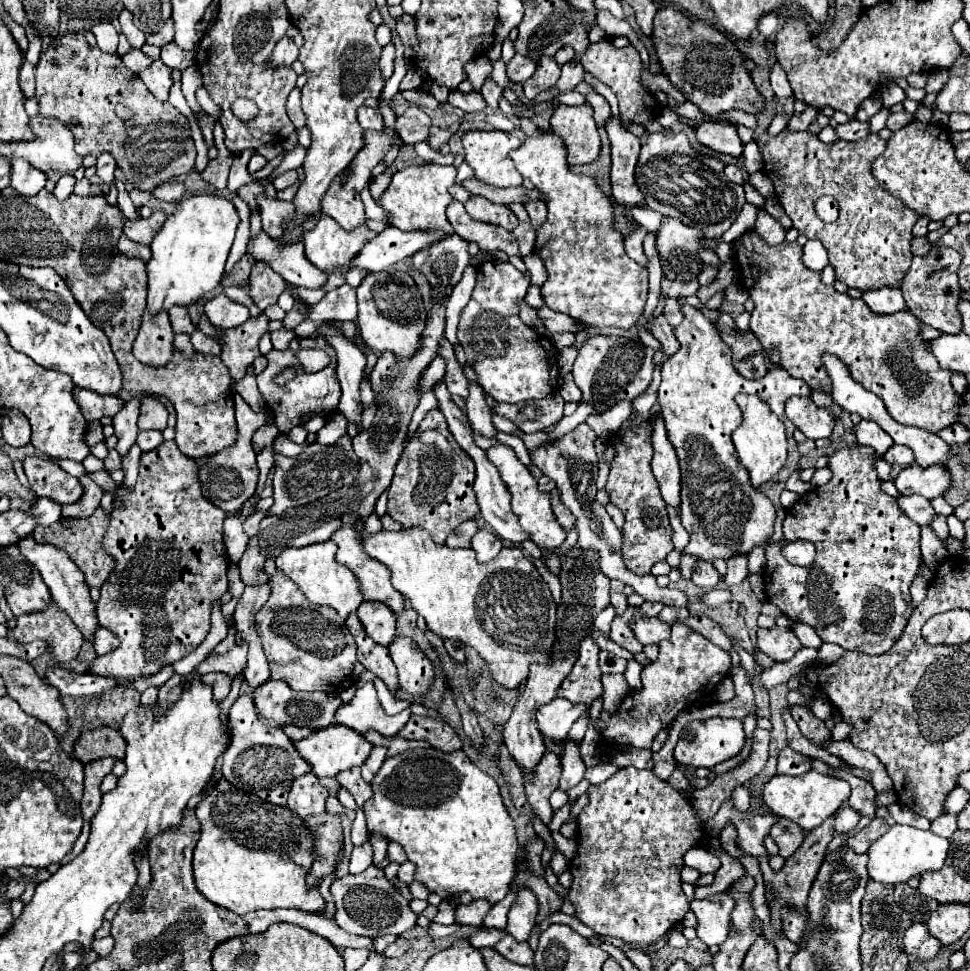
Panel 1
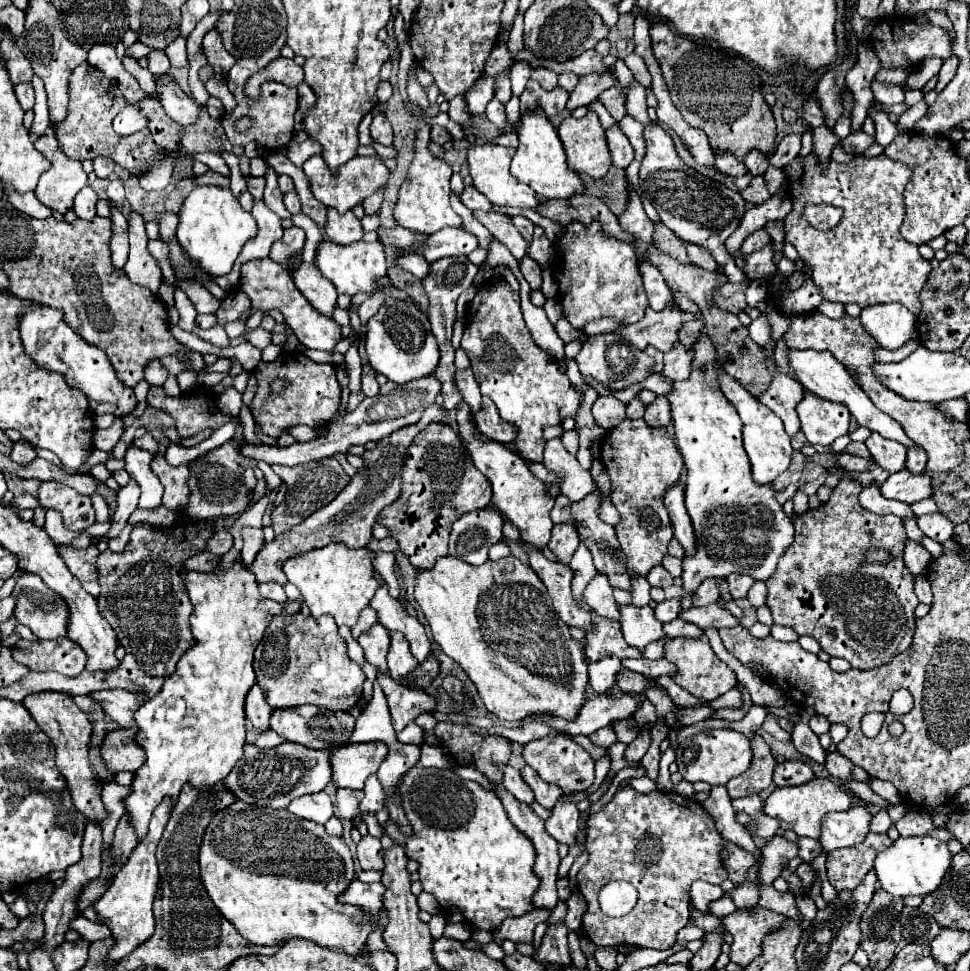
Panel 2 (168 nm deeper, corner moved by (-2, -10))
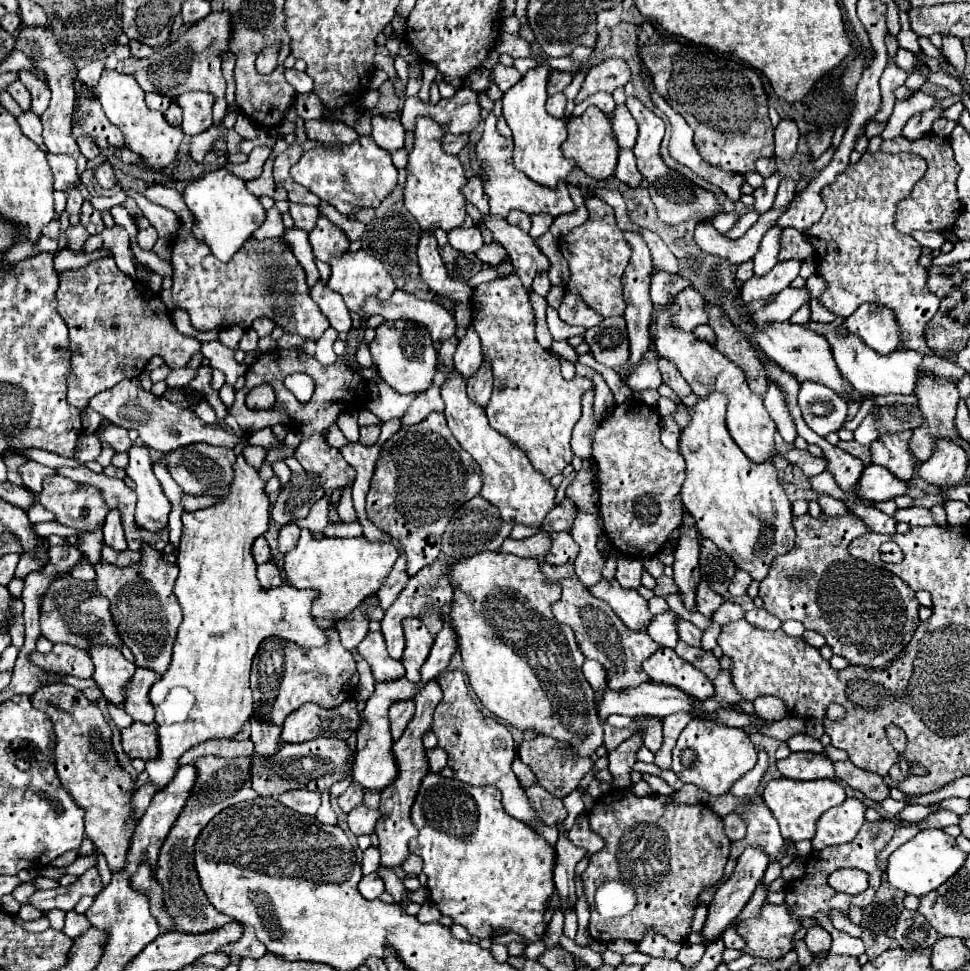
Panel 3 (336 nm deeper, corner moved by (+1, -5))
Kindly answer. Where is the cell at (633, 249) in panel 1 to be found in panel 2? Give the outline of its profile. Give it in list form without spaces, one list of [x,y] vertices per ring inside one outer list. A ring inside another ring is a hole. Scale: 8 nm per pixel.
[[[645,261],[645,265],[641,265],[639,269],[641,277],[643,277],[643,285],[645,285],[645,293],[649,297],[649,303],[655,311],[665,309],[667,301],[671,299],[671,289],[667,287],[665,279],[661,277],[659,269],[653,267],[649,261]]]

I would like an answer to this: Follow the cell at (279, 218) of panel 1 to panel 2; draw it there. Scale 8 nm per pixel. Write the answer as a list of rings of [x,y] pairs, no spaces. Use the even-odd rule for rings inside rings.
[[[289,227],[283,231],[283,237],[279,241],[273,243],[271,251],[269,251],[269,259],[277,261],[277,263],[285,263],[289,257],[299,255],[305,243],[305,231],[301,227]]]

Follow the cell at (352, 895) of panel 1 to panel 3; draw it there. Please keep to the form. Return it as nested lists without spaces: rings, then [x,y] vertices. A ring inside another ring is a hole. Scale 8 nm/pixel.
[[[374,872],[374,874],[368,874],[368,876],[362,876],[360,884],[358,884],[358,890],[364,898],[380,898],[380,894],[384,892],[384,882],[382,878]]]

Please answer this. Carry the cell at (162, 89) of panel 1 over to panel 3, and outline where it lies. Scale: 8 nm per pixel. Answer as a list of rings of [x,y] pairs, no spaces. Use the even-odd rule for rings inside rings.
[[[186,92],[174,100],[184,110],[184,120],[182,120],[184,134],[196,136],[214,124],[212,122],[214,96],[210,96],[208,92]]]

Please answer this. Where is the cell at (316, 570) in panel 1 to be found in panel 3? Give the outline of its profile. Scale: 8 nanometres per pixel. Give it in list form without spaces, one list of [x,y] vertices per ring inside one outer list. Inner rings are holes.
[[[308,530],[300,532],[300,540],[294,550],[286,554],[284,570],[294,588],[310,588],[320,596],[312,608],[316,618],[344,618],[358,608],[366,598],[374,596],[380,584],[386,580],[398,550],[390,542],[370,542],[360,538],[322,538],[314,540]]]

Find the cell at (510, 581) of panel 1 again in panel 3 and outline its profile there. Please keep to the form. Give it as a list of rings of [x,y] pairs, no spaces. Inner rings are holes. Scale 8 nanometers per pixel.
[[[482,552],[482,554],[476,554],[472,558],[466,558],[466,560],[458,562],[458,564],[454,564],[450,578],[452,578],[452,586],[456,590],[454,590],[454,602],[452,602],[450,610],[448,610],[448,616],[450,616],[450,620],[452,620],[454,628],[456,628],[456,634],[458,634],[458,644],[460,644],[458,648],[460,648],[462,660],[464,660],[464,670],[468,674],[470,686],[476,692],[476,696],[482,702],[482,706],[488,708],[494,716],[498,716],[506,724],[510,724],[510,726],[514,726],[514,728],[518,728],[522,732],[534,732],[534,734],[550,736],[550,738],[554,738],[558,742],[570,744],[570,750],[576,756],[594,754],[604,744],[604,730],[602,730],[602,720],[598,720],[598,708],[596,708],[596,702],[594,702],[594,690],[592,690],[592,686],[588,684],[588,680],[582,674],[582,662],[586,658],[578,650],[578,644],[576,644],[574,634],[572,634],[572,628],[568,628],[568,626],[560,624],[558,620],[554,620],[554,614],[552,614],[550,606],[552,606],[554,600],[560,598],[562,588],[558,588],[558,584],[548,582],[544,578],[544,572],[540,568],[540,560],[538,558],[518,558],[514,554],[504,554],[504,552]]]

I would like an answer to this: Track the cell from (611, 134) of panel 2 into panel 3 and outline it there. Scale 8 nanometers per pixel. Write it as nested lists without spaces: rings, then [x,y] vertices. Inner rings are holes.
[[[620,150],[620,156],[618,156],[618,168],[616,168],[616,174],[614,174],[620,182],[624,182],[626,186],[630,188],[638,188],[642,184],[642,174],[638,172],[636,168],[636,158],[632,154],[632,150]]]

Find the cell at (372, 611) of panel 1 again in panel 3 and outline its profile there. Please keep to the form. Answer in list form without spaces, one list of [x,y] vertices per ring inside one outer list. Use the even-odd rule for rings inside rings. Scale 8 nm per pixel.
[[[370,632],[360,644],[358,644],[358,654],[370,664],[372,674],[376,682],[386,682],[386,680],[398,680],[406,674],[404,666],[400,660],[390,658],[386,652],[386,644],[382,640],[382,632]]]

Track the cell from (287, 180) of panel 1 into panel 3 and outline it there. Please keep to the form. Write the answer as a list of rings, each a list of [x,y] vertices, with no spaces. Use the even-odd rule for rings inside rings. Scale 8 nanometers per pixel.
[[[290,204],[290,214],[294,218],[294,228],[302,228],[304,232],[310,232],[318,220],[318,208],[316,206],[302,206],[302,204]]]

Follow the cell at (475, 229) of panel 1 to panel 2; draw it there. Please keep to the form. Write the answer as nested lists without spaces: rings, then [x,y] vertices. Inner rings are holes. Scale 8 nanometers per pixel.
[[[523,257],[523,259],[519,261],[519,269],[521,269],[525,281],[527,281],[533,289],[541,285],[541,267],[539,267],[531,257]]]

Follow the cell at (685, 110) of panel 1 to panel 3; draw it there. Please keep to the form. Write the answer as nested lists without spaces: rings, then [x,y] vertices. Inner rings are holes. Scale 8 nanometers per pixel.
[[[608,58],[588,70],[584,86],[574,102],[580,104],[584,98],[588,98],[590,94],[596,94],[596,92],[614,92],[616,88],[624,86],[626,82],[630,82],[628,64],[622,58]]]

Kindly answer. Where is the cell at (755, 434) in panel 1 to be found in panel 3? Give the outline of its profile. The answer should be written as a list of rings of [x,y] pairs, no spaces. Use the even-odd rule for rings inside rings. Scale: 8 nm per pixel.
[[[670,298],[668,304],[662,304],[656,308],[656,332],[654,332],[654,352],[660,358],[672,360],[682,378],[690,384],[692,392],[698,398],[706,398],[712,392],[722,392],[728,398],[726,408],[726,428],[732,436],[732,440],[740,446],[740,450],[754,462],[766,462],[772,460],[770,454],[774,452],[774,432],[776,424],[766,412],[762,398],[752,394],[744,380],[744,372],[728,362],[712,344],[706,344],[698,338],[694,338],[692,332],[684,332],[672,324],[672,316],[678,312],[678,304],[674,298]]]

